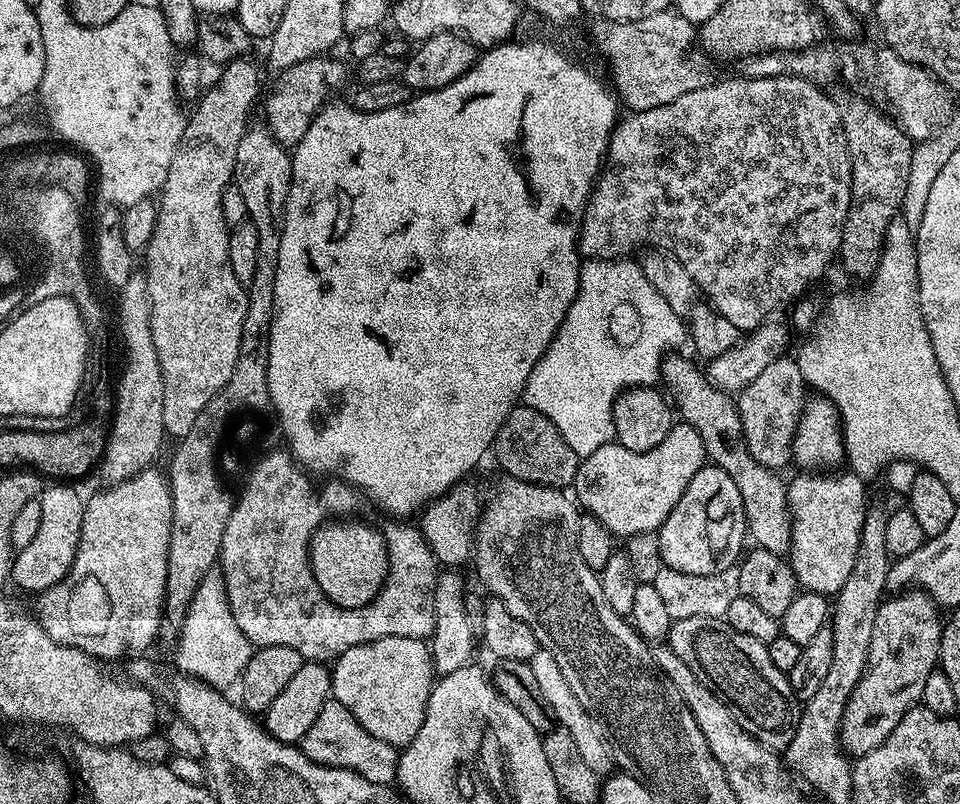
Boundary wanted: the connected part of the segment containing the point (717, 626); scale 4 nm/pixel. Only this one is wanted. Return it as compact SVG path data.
M682 618L681 620L674 620L672 621L672 628L668 632L666 644L667 647L674 650L674 654L678 654L678 658L682 658L682 662L686 662L686 666L690 666L690 670L694 670L694 674L703 684L707 684L719 696L720 701L730 710L730 714L734 714L734 718L738 722L738 726L742 726L742 730L746 730L758 743L766 748L773 750L787 748L790 738L794 738L794 730L800 721L802 708L798 703L794 689L791 688L791 682L787 675L782 670L778 670L778 666L774 666L774 662L770 662L770 654L766 644L758 642L758 638L750 638L750 634L738 634L738 630L734 630L734 626L730 626L727 619L724 618Z

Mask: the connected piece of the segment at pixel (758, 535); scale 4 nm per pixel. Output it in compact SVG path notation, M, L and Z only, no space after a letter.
M676 354L665 355L660 374L662 384L665 384L663 387L679 419L698 430L704 443L705 457L717 468L726 470L730 478L734 478L734 486L738 486L738 494L742 494L744 517L748 523L747 535L756 539L755 547L787 553L792 545L792 513L788 510L788 489L785 481L780 481L776 477L779 475L773 469L762 466L750 454L748 444L744 441L744 423L740 420L735 399L712 385L701 365L699 368L684 356L672 355Z

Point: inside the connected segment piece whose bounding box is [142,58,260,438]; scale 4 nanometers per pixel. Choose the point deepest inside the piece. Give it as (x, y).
(198, 307)

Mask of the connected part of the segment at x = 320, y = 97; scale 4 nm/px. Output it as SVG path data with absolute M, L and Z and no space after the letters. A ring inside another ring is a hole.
M317 58L298 62L294 66L283 69L264 104L264 116L269 133L277 144L295 146L306 134L310 122L316 113L324 107L328 92L328 84L340 84L344 80L344 68L332 58Z

